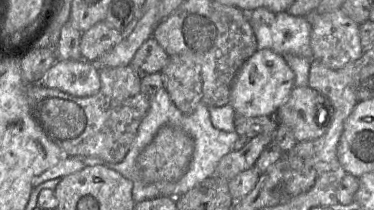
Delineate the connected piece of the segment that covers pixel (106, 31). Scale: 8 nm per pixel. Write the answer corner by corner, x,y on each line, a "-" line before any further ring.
104,21
98,22
81,35
82,58
96,62
120,40
120,36
120,31
108,26

